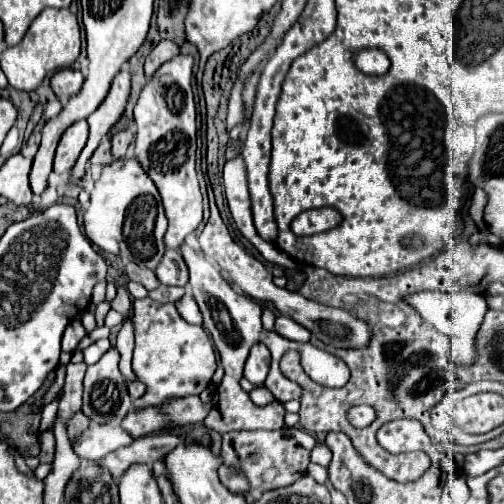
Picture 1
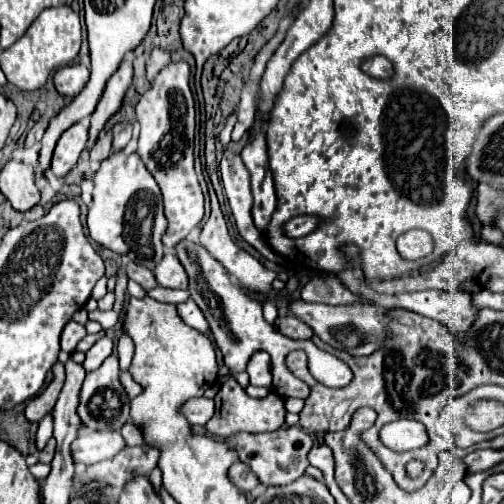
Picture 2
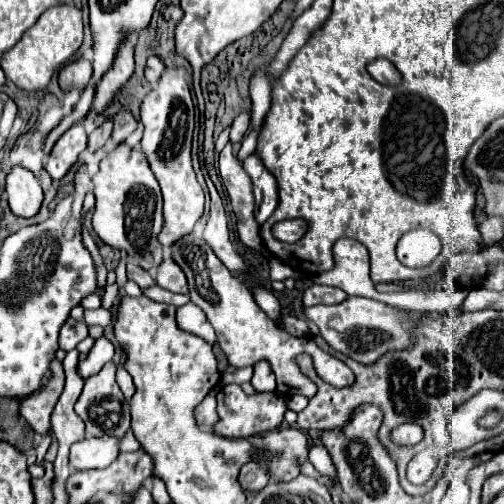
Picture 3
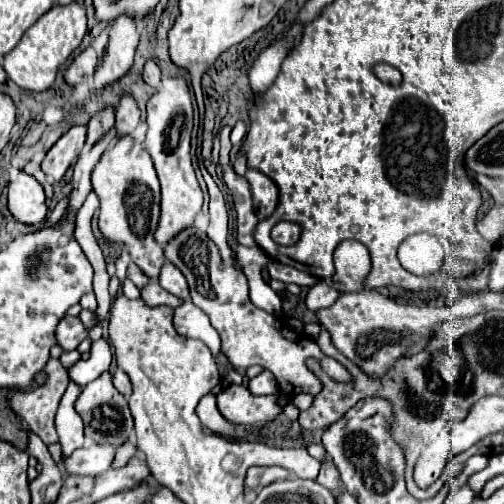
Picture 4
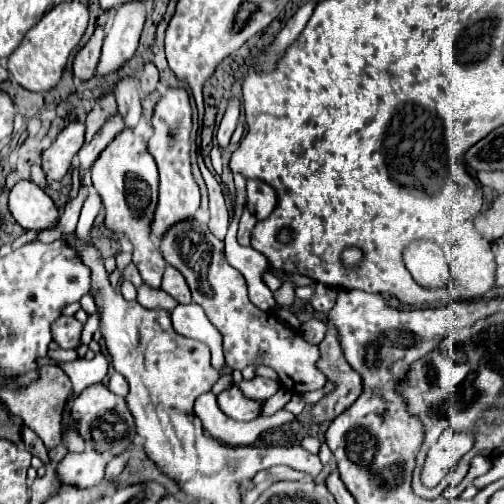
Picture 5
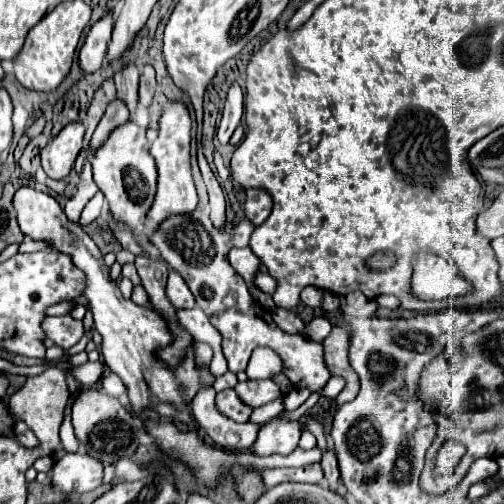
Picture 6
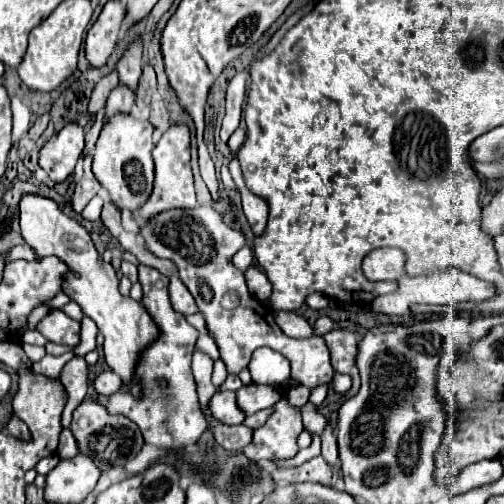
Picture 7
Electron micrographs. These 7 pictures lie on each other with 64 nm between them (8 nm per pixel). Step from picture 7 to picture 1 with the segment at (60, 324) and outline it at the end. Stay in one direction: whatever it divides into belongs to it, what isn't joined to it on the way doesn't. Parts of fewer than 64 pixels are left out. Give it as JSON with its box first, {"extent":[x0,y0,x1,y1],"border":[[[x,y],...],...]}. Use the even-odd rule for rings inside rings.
{"extent":[62,320,86,352],"border":[[[72,320],[72,324],[68,324],[68,328],[64,330],[64,336],[62,336],[62,352],[74,352],[78,342],[84,336],[86,336],[86,330],[84,330],[82,322]]]}

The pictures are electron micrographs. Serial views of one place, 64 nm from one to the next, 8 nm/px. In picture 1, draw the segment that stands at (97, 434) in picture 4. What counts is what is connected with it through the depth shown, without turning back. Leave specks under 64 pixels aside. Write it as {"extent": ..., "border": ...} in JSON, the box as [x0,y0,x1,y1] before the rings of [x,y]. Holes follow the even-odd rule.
{"extent":[82,348,132,424],"border":[[[110,348],[100,358],[100,362],[96,362],[94,366],[88,366],[88,370],[86,370],[82,412],[84,412],[84,416],[90,418],[90,422],[96,422],[96,424],[120,424],[124,420],[124,416],[130,412],[132,400],[128,396],[124,376],[118,370],[118,360],[120,360],[118,350]]]}

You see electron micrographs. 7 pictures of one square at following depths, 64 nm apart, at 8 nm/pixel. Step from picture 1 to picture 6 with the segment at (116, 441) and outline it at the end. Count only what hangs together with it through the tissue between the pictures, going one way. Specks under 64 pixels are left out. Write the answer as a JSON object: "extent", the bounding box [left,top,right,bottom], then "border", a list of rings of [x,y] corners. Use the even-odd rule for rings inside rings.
{"extent":[50,452,102,494],"border":[[[86,452],[66,454],[54,464],[50,480],[64,494],[86,494],[100,486],[102,464]]]}

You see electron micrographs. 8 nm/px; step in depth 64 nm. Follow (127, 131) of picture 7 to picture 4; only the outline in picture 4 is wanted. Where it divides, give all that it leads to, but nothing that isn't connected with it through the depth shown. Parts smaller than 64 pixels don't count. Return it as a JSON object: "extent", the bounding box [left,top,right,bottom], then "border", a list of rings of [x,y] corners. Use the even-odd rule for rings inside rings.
{"extent":[92,136,164,278],"border":[[[130,136],[118,138],[116,144],[102,154],[94,172],[92,188],[100,198],[98,226],[110,242],[128,244],[132,262],[148,276],[158,278],[164,260],[162,246],[154,240],[154,230],[160,218],[160,184],[156,168],[152,168],[152,158]]]}

